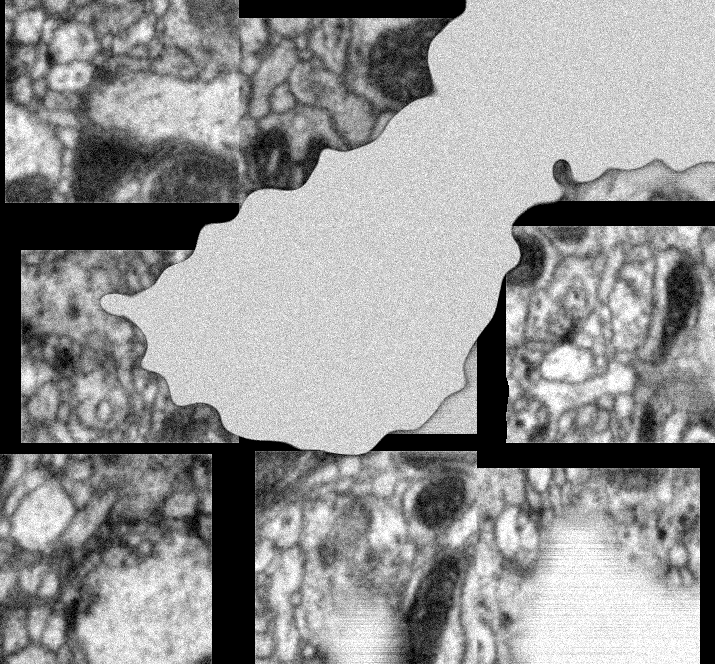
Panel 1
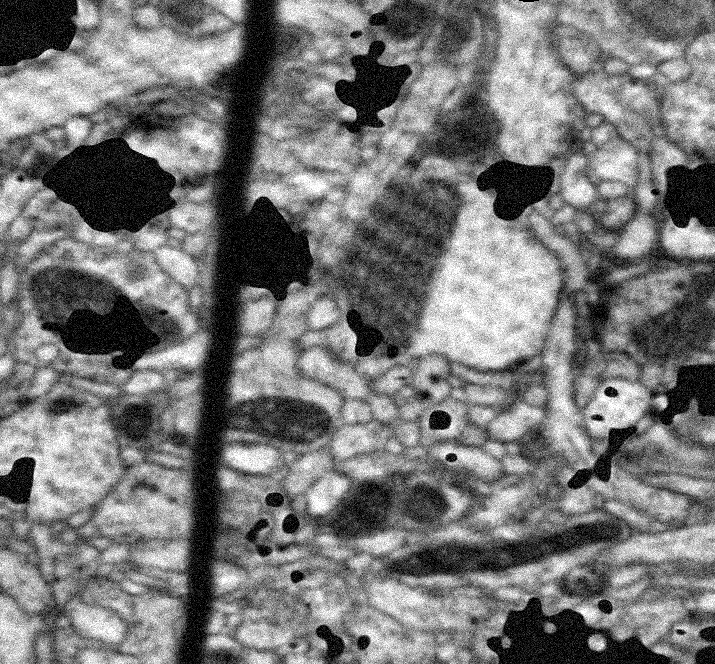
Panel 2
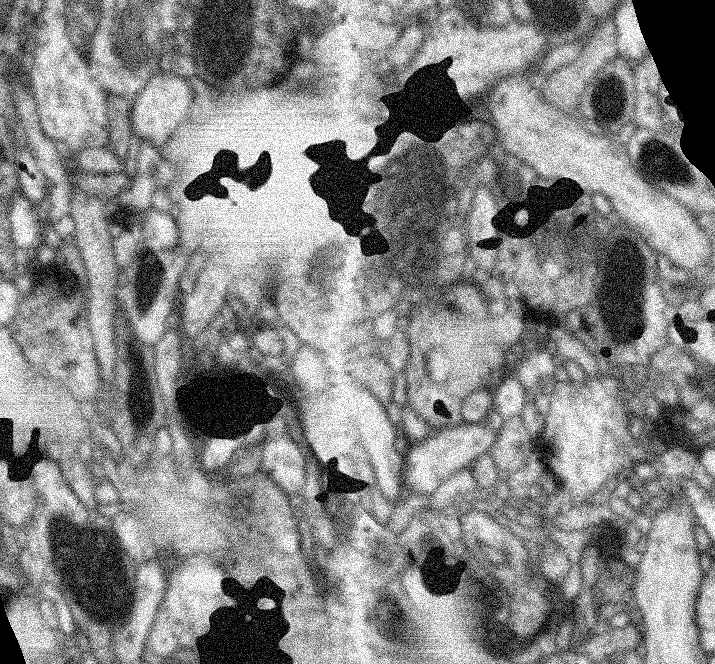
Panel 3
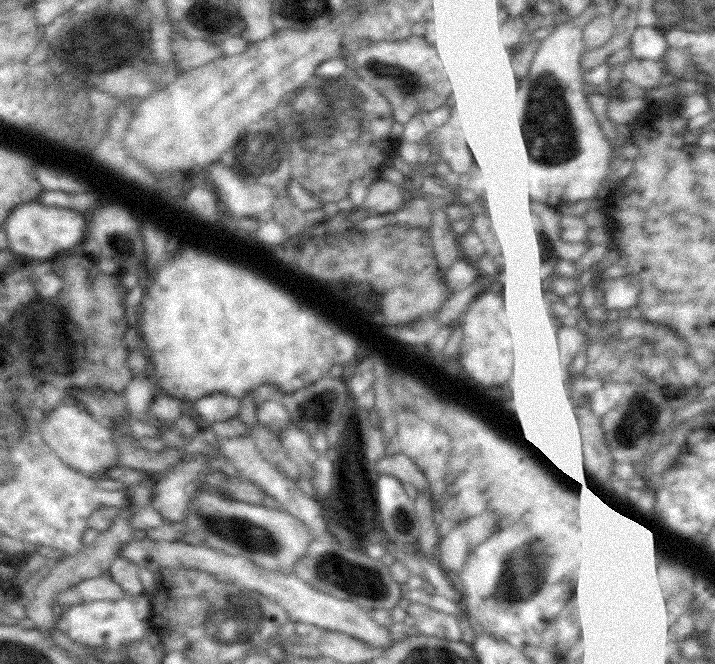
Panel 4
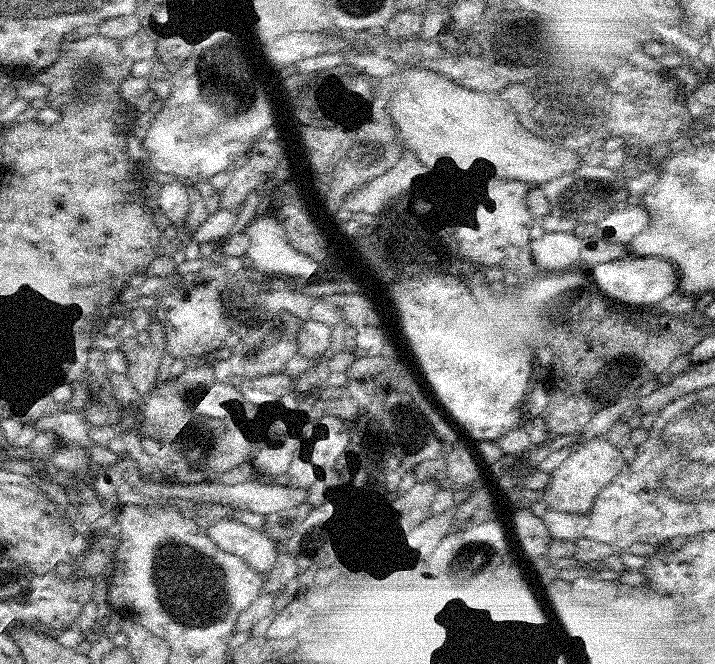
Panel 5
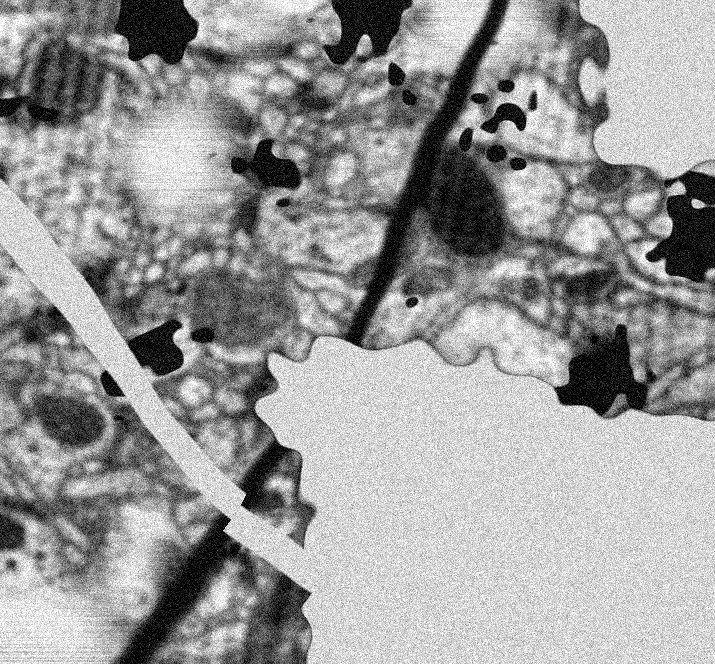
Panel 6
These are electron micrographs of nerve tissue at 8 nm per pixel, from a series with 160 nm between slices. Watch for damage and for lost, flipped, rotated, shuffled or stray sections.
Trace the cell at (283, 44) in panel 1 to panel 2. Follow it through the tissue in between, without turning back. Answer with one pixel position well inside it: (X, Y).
(352, 440)

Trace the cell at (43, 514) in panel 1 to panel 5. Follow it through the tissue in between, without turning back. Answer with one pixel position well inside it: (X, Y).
(574, 483)

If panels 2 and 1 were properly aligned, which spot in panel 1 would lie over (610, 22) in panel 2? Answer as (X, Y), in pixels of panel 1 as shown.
(205, 44)

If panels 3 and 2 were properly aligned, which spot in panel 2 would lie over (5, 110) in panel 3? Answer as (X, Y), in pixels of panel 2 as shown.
(673, 574)

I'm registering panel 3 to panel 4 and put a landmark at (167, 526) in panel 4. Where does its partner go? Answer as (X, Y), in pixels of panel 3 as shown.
(121, 248)

